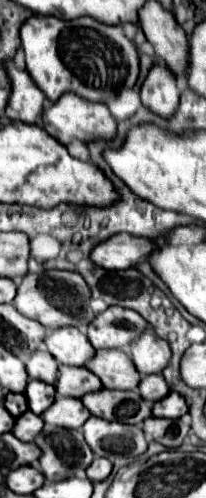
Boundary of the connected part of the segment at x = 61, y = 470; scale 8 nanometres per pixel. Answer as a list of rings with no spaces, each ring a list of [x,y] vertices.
[[[46,424],[34,442],[42,450],[40,472],[50,482],[72,476],[82,478],[94,460],[94,454],[80,430],[66,430]]]

